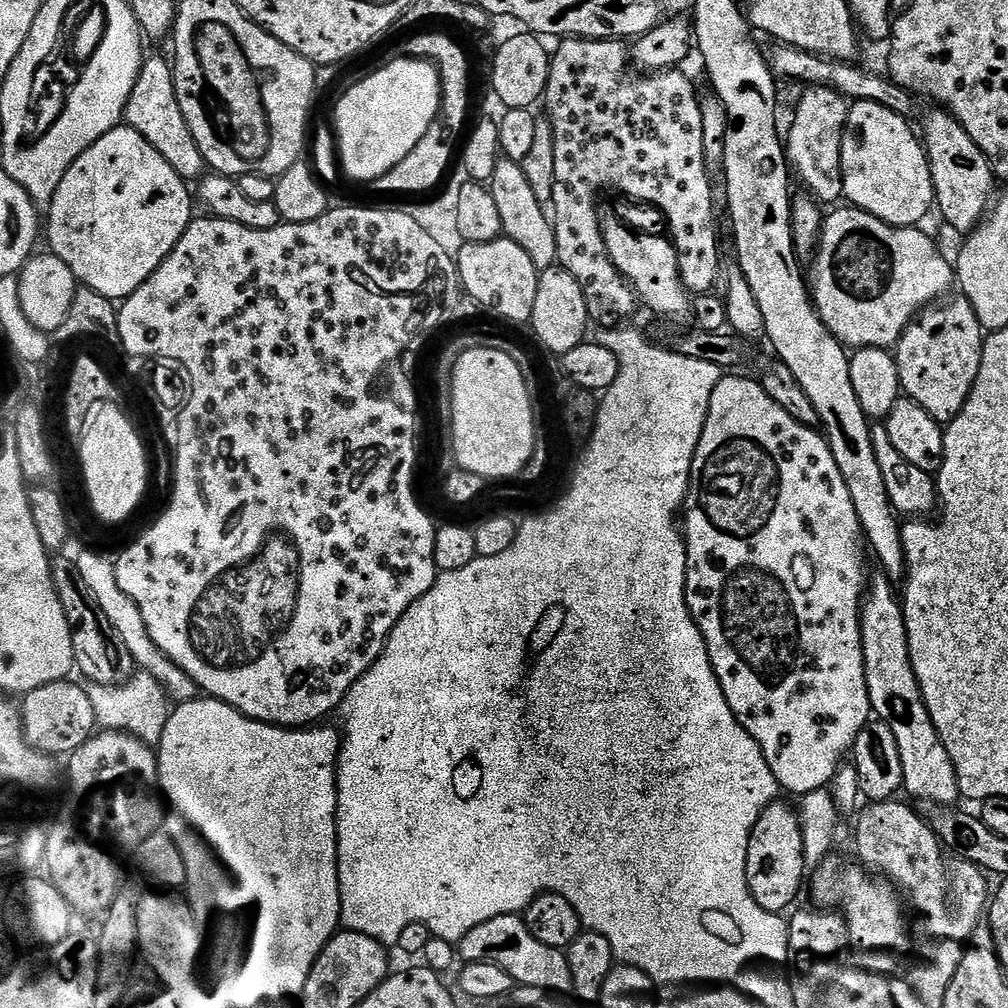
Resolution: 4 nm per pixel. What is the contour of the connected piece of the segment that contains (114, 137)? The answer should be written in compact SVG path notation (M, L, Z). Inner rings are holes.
M127 126L111 128L106 135L98 138L98 142L94 142L94 146L87 148L72 163L70 170L66 170L62 182L58 182L58 190L54 190L54 198L46 208L46 212L48 212L48 244L52 247L49 248L51 255L62 258L62 262L66 262L66 266L70 266L70 270L83 287L94 290L113 302L123 302L130 294L134 294L134 290L138 290L138 286L142 286L142 282L146 282L146 278L150 278L150 274L154 274L154 270L158 270L158 266L174 250L174 246L192 223L194 196L193 193L192 196L188 193L188 188L189 185L177 174L174 166L170 166L170 162L166 162L166 158L162 158L162 154L158 154L158 150L154 150L154 146L150 146L150 142L146 142L146 138L142 138L142 134L138 134L138 130Z

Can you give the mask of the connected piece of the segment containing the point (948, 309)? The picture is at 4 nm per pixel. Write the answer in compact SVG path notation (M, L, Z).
M963 298L952 299L945 299L935 306L923 309L900 335L900 343L894 349L903 395L922 406L922 410L926 410L926 414L933 416L941 426L951 424L952 419L966 406L980 373L986 339L986 333L978 322L978 314L974 314L974 306L970 306L970 302Z

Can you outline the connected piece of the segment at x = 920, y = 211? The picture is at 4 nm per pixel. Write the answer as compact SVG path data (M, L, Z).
M857 100L849 107L848 110L848 125L844 131L844 141L842 142L842 182L844 183L843 199L847 201L853 208L861 208L870 214L874 214L879 220L885 220L888 224L893 224L899 228L911 228L921 223L920 219L927 214L928 211L933 211L936 195L934 194L934 186L932 185L932 175L930 174L930 166L928 165L928 153L924 150L921 137L912 133L911 123L894 110L888 109L884 105L880 105L876 101Z

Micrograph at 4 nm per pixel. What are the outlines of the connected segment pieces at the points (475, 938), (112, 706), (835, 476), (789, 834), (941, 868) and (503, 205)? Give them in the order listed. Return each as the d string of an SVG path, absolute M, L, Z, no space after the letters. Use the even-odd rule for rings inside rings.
M516 914L490 918L490 922L482 922L482 926L474 926L474 930L470 930L458 941L458 956L461 961L469 964L490 962L494 966L502 966L502 970L506 970L506 974L510 974L513 981L520 986L545 988L547 992L553 994L572 992L572 975L570 974L567 955L559 948L546 946L546 942L538 942L538 938L534 938L534 934L530 934L530 930L525 926L523 919Z
M137 671L122 684L89 683L87 689L90 702L94 705L97 725L101 729L129 732L151 746L159 745L162 730L166 730L170 701L164 687L153 676Z
M744 374L728 375L720 379L710 398L706 426L702 430L702 438L692 463L693 473L698 479L694 490L689 491L686 497L686 511L682 516L683 523L684 520L688 523L682 528L684 545L688 547L686 602L702 630L716 676L726 694L726 702L730 702L730 710L734 710L740 725L758 742L766 762L770 762L770 770L777 785L796 796L808 796L819 788L827 789L831 785L836 772L845 763L844 755L847 752L849 755L855 749L856 735L868 727L873 715L866 686L864 647L860 633L860 610L870 583L870 571L864 561L866 533L860 526L858 510L850 498L846 478L842 478L842 470L838 470L838 462L834 462L834 454L827 439L815 427L808 427L791 417L778 402L770 398L759 379L747 380Z
M774 802L764 809L760 821L754 826L748 847L746 878L750 894L762 910L787 913L787 908L796 900L800 887L806 884L806 869L803 860L803 832L797 809L787 808ZM805 876L805 880L804 880Z
M885 798L879 802L869 803L869 808L861 814L860 821L856 824L856 848L861 856L859 859L869 869L891 880L907 899L908 896L912 899L913 906L920 911L921 920L917 922L916 928L922 935L929 936L932 940L967 942L972 937L974 929L981 924L982 917L990 904L990 888L988 892L988 884L984 881L985 873L974 864L963 865L964 869L956 876L956 905L951 908L948 905L948 883L951 882L952 876L948 873L947 862L944 861L946 852L940 839L919 811L911 812L906 805L895 804L894 801L895 799Z
M497 159L490 187L494 194L494 203L498 205L498 214L502 217L503 235L509 240L518 242L518 246L522 246L522 250L530 254L530 262L534 262L537 270L557 267L556 230L553 221L542 210L530 182L526 182L523 163Z

